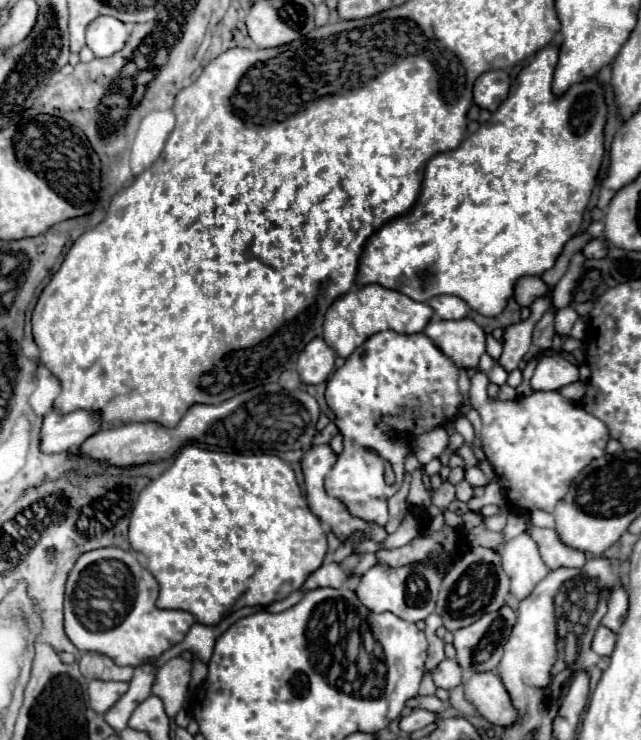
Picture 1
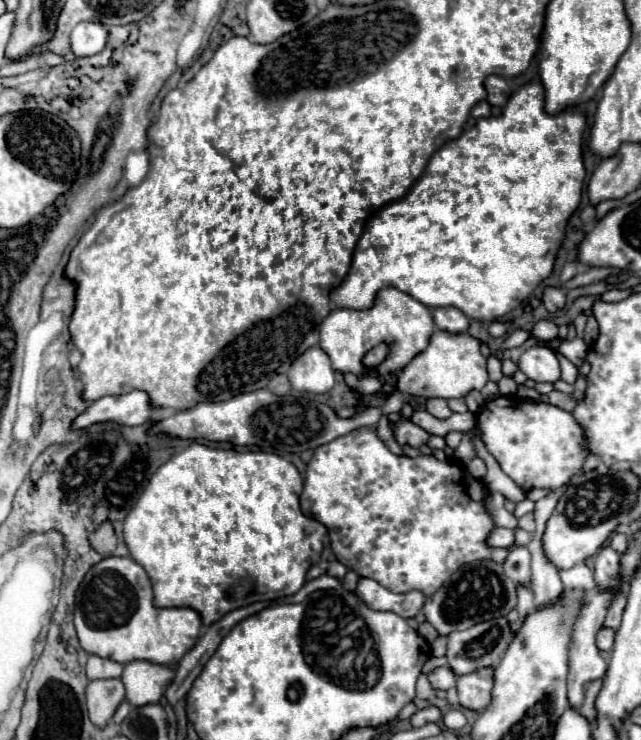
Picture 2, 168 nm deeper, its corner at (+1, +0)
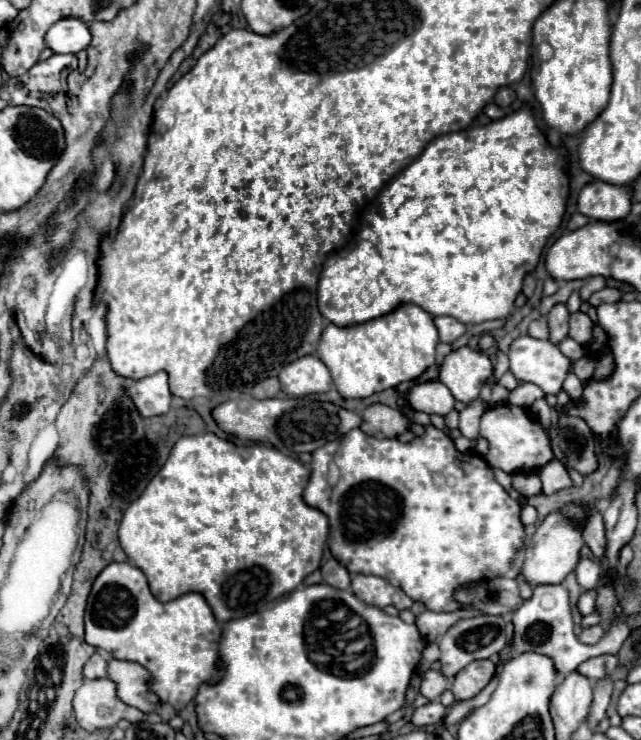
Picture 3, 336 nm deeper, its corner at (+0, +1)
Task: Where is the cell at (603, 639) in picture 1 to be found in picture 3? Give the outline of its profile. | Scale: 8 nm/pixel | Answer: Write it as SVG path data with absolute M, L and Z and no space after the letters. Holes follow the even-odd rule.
M591 626L591 628L583 630L583 634L581 634L579 640L583 644L597 644L603 636L605 636L605 628L603 626Z

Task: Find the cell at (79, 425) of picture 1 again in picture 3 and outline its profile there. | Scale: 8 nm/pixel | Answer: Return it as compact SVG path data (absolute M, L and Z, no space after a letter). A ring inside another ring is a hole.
M157 372L137 382L125 382L125 392L131 396L131 402L139 408L139 416L143 418L161 416L171 406L171 392L165 372Z

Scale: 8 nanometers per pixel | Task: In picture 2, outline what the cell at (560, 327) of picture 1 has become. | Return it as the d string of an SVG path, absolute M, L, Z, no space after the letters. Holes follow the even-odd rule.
M544 319L544 321L538 321L538 323L534 325L532 333L534 333L534 337L538 337L538 339L550 341L550 339L556 339L556 337L558 337L558 327L556 327L556 323Z

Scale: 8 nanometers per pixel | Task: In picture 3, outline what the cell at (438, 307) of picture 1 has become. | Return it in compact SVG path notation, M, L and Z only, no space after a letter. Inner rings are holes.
M437 316L435 318L435 326L439 330L441 342L447 342L447 344L455 342L457 338L461 338L467 332L467 326L461 324L459 320L451 318L451 316Z

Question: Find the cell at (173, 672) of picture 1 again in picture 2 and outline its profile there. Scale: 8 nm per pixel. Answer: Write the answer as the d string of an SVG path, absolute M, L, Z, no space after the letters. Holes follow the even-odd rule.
M148 661L126 663L122 671L122 683L126 687L126 701L132 707L160 703L172 679L174 679L172 667L164 667L164 665L156 665Z

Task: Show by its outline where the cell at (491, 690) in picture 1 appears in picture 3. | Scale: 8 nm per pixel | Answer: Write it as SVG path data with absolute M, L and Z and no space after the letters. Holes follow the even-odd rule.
M475 660L475 662L471 662L453 680L451 692L453 692L455 700L469 700L469 698L477 696L487 686L493 672L495 672L495 664L491 660Z

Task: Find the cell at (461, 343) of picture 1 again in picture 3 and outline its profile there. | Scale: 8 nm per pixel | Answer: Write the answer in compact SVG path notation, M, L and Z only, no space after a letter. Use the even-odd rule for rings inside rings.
M469 346L451 350L443 362L439 380L451 390L455 400L471 402L479 396L481 386L491 376L493 364L481 350L471 350Z

